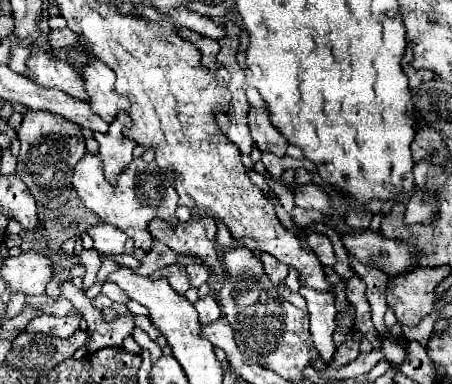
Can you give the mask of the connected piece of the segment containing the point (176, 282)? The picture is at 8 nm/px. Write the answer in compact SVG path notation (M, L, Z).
M173 264L159 269L154 276L165 276L176 292L184 294L188 288L190 288L190 282L188 282L188 274L185 267Z

